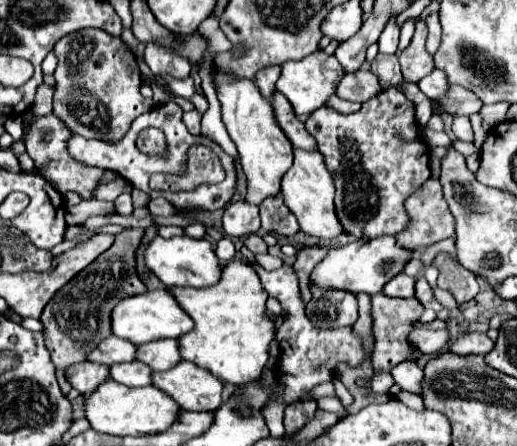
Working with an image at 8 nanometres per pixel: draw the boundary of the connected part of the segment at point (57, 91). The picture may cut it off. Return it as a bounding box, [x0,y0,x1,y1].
[54,28,154,140]

